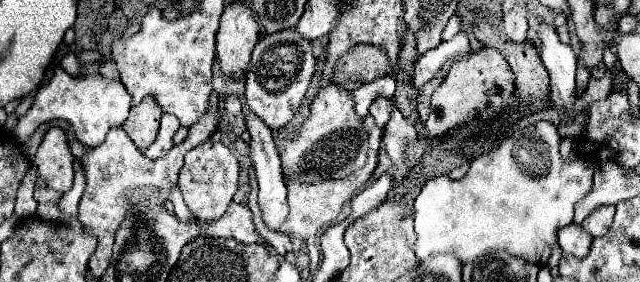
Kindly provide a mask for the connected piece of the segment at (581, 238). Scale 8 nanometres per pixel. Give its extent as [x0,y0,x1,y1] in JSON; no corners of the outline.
[559,223,593,257]

